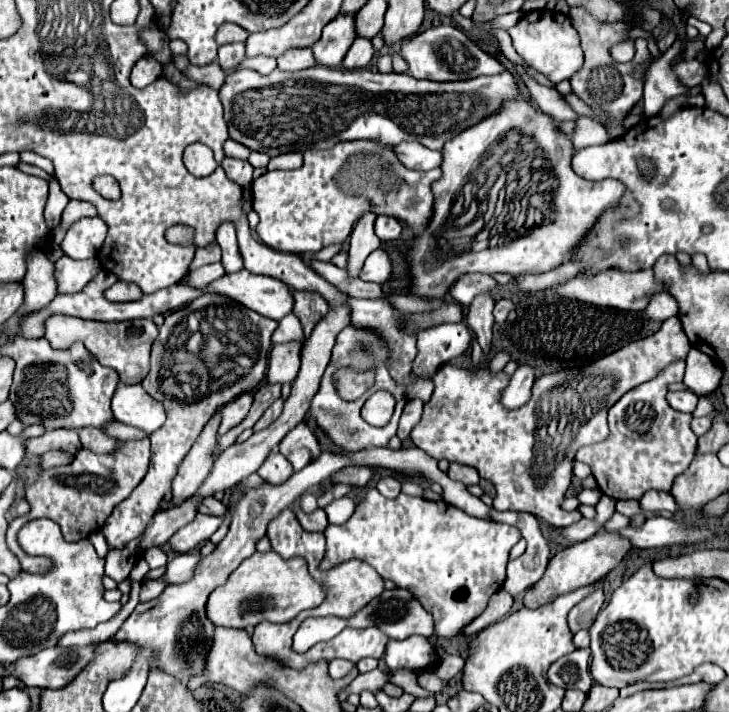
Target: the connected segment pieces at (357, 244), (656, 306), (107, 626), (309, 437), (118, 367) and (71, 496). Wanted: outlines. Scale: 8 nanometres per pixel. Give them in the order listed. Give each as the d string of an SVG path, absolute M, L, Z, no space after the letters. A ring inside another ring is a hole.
M367 211L365 215L361 215L361 219L357 221L353 233L351 233L351 249L349 249L349 267L347 267L347 273L351 277L357 277L361 267L363 267L363 261L367 259L369 253L373 253L381 241L377 239L375 231L373 231L373 223L375 223L377 215Z
M657 293L657 295L653 295L645 313L651 319L665 321L665 319L677 315L677 299L673 299L673 295L669 295L669 293Z
M131 583L133 589L131 589L131 595L129 595L129 601L127 605L121 607L121 611L115 615L115 619L109 619L93 629L83 629L83 631L77 631L77 633L67 633L65 637L61 637L61 643L57 643L59 647L73 647L73 645L89 645L89 643L103 643L103 641L109 641L117 629L123 625L123 621L131 615L131 611L135 609L135 605L139 603L139 591L141 591L141 585L139 583Z
M299 423L281 439L279 451L293 463L295 471L301 471L307 463L321 455L321 445L317 443L317 437L309 427L305 423Z
M53 315L45 323L45 339L51 343L51 347L69 349L73 343L81 341L101 365L115 369L121 377L121 383L125 385L137 385L149 373L151 345L157 339L157 335L159 335L159 329L151 319L103 323L103 321L85 321L77 317Z
M149 439L123 441L119 451L115 451L115 453L97 455L89 449L81 449L71 465L45 469L43 475L33 485L25 487L25 499L31 505L31 513L25 517L13 519L7 529L7 547L17 555L21 569L27 573L45 573L53 567L51 559L27 555L19 547L17 533L25 523L45 517L45 519L59 523L65 541L79 541L79 539L89 537L99 527L103 527L103 523L111 515L113 507L119 505L123 499L127 499L127 495L133 493L133 489L141 483L141 479L145 477L147 467L149 467L149 455L151 455Z

